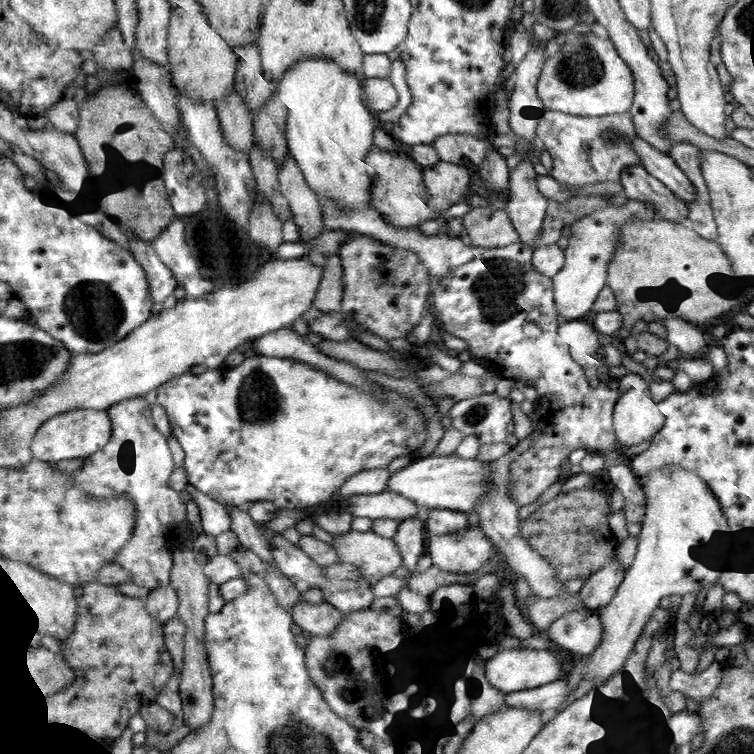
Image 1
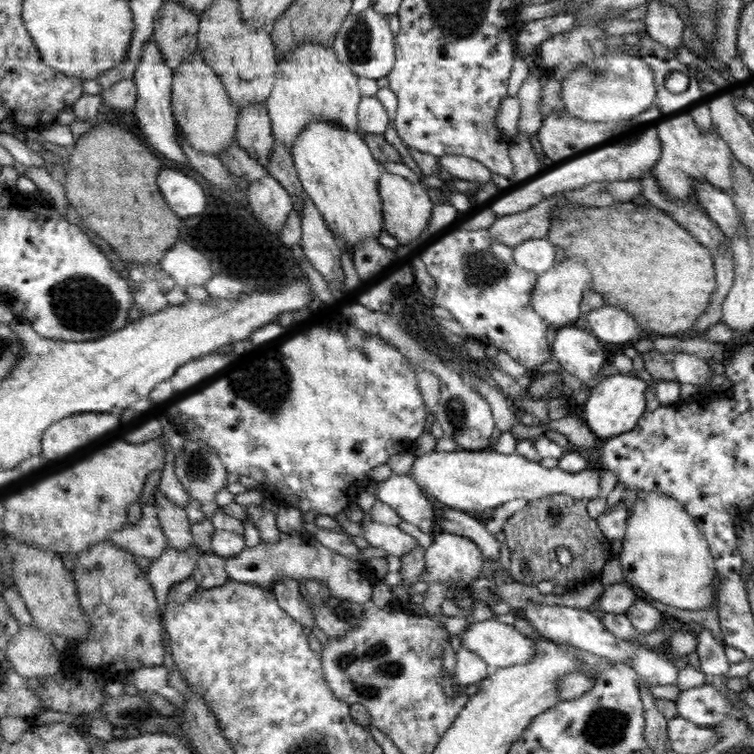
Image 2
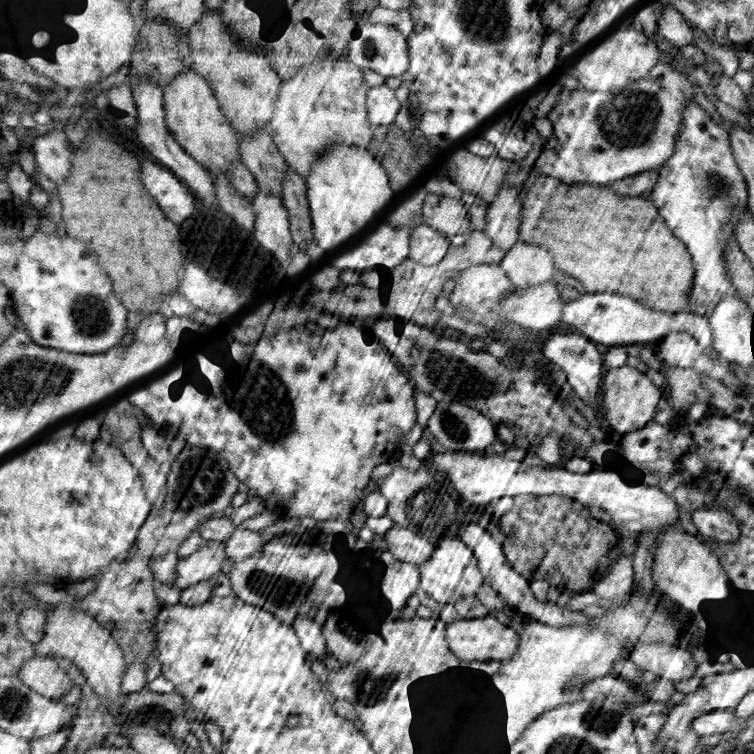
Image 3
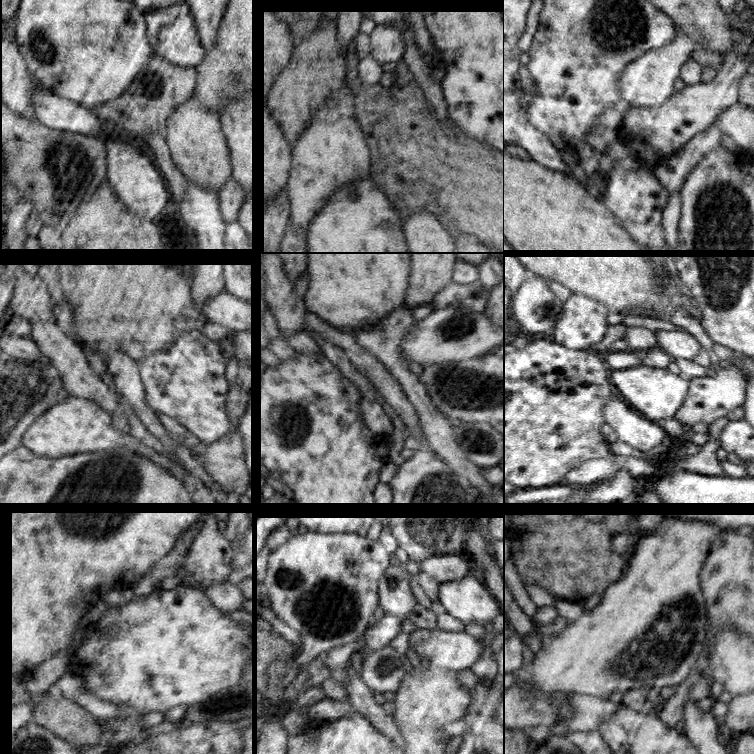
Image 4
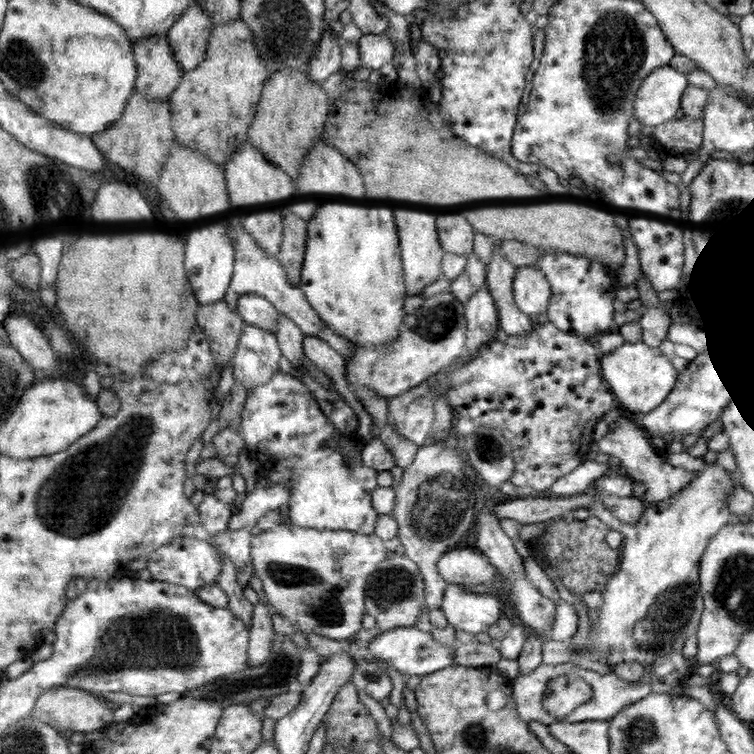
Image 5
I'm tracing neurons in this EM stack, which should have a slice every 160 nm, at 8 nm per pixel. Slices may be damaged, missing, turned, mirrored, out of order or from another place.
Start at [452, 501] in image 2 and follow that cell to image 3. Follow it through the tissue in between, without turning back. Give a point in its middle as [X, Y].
[630, 506]

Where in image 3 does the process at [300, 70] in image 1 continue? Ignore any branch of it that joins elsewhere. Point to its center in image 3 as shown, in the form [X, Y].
[353, 212]

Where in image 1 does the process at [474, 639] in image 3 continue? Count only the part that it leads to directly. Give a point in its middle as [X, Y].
[514, 671]

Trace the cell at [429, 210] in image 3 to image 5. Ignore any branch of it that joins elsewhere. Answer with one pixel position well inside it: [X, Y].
[456, 236]

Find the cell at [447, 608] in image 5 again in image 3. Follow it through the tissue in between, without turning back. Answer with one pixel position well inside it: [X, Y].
[451, 573]

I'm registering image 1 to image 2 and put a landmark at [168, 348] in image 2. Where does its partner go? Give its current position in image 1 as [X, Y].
[164, 356]

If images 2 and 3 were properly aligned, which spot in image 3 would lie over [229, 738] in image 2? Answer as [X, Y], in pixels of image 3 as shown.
[226, 744]

